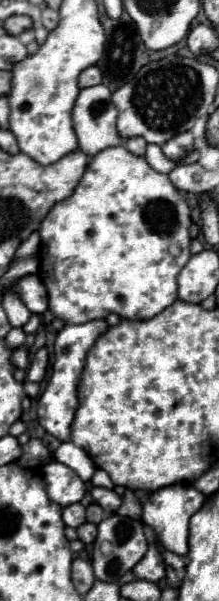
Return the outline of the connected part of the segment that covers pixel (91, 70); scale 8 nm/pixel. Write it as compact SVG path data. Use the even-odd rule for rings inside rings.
M88 67L80 73L80 79L78 79L78 85L80 89L84 87L92 87L92 85L98 85L102 81L102 71L98 67Z

